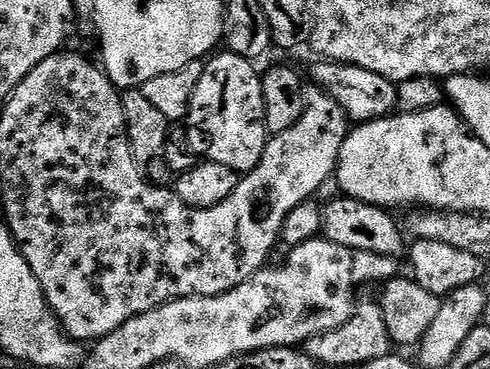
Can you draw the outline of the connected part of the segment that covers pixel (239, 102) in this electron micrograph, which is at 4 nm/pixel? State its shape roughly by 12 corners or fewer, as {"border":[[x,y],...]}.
{"border":[[204,63],[188,107],[191,146],[237,173],[270,138],[257,64]]}

